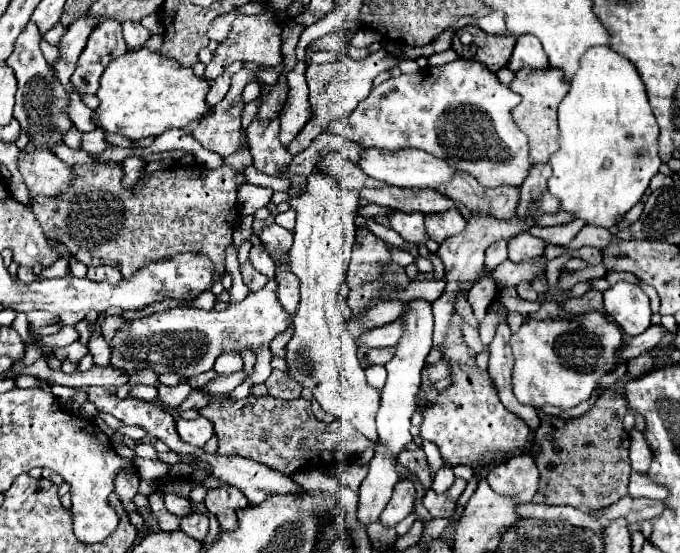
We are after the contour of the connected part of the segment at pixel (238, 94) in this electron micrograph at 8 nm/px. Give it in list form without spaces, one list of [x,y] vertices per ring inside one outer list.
[[[240,70],[232,76],[232,84],[228,94],[220,104],[212,108],[212,112],[202,118],[192,136],[210,152],[220,154],[222,158],[234,154],[240,148],[244,138],[240,128],[240,116],[244,110],[242,104],[242,90],[250,80],[258,80],[250,70]]]

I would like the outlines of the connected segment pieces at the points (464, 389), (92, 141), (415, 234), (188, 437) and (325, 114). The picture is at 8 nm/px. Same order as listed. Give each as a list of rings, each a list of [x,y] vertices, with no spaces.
[[[454,312],[448,322],[446,338],[438,348],[442,352],[442,360],[452,368],[452,384],[444,392],[440,392],[436,402],[422,410],[424,422],[420,426],[420,438],[436,444],[448,464],[466,464],[474,468],[484,452],[498,452],[496,460],[500,460],[502,456],[516,456],[526,452],[530,430],[522,420],[518,420],[502,406],[494,382],[490,380],[486,370],[480,370],[476,366],[476,354],[474,350],[468,350],[460,326],[462,318]]]
[[[98,128],[94,132],[88,132],[88,134],[82,134],[82,140],[80,140],[80,150],[86,150],[88,154],[98,154],[102,150],[106,150],[108,144],[104,140],[104,132]]]
[[[392,210],[390,216],[390,228],[398,232],[406,242],[410,244],[424,244],[426,242],[426,232],[424,232],[424,214],[420,212],[402,212],[402,210]]]
[[[198,416],[196,420],[178,420],[176,422],[176,430],[180,434],[180,438],[188,444],[194,444],[194,446],[204,446],[212,434],[214,434],[214,426],[210,420]]]
[[[380,48],[378,52],[372,52],[368,58],[364,58],[364,60],[352,60],[350,56],[346,56],[346,54],[342,54],[336,62],[332,62],[332,64],[310,64],[308,66],[308,72],[306,72],[306,80],[308,80],[308,88],[310,88],[310,96],[308,96],[308,100],[310,100],[310,108],[312,108],[312,112],[314,112],[314,120],[310,120],[304,128],[302,128],[302,132],[288,144],[288,152],[292,154],[292,156],[296,156],[296,154],[300,154],[302,150],[306,150],[310,144],[312,144],[312,140],[318,136],[318,134],[322,134],[326,128],[328,128],[328,124],[332,122],[332,120],[336,120],[336,118],[340,118],[340,116],[348,116],[356,106],[358,106],[358,102],[360,100],[364,100],[368,94],[370,94],[370,90],[372,90],[372,80],[380,74],[380,72],[384,72],[384,70],[390,70],[392,66],[398,66],[398,58],[394,56],[394,54],[390,54],[388,50],[384,50],[384,48]]]

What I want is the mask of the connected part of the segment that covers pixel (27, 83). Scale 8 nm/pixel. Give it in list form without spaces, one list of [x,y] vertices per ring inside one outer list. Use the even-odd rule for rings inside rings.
[[[28,22],[26,28],[16,38],[14,52],[10,54],[6,64],[14,70],[16,80],[18,80],[14,118],[20,122],[22,130],[34,140],[36,148],[48,150],[50,146],[62,142],[62,134],[72,128],[72,122],[68,120],[66,112],[64,112],[64,108],[70,102],[70,96],[64,90],[64,86],[60,86],[60,82],[56,82],[50,64],[42,56],[40,46],[38,46],[40,40],[42,40],[42,36],[38,32],[38,26],[34,22]]]

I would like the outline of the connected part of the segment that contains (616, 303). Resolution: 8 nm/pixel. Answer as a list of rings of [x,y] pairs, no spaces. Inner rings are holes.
[[[616,282],[604,292],[604,308],[628,336],[638,336],[650,326],[650,300],[636,284]]]

